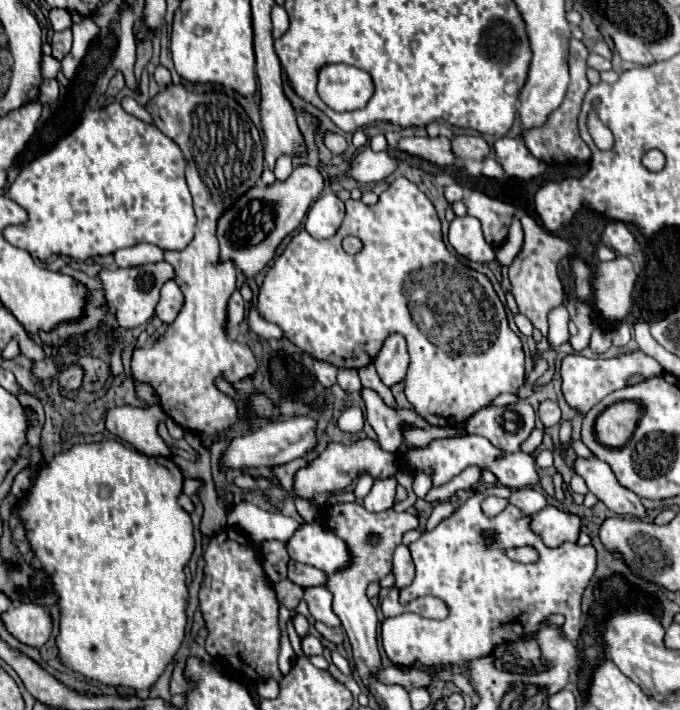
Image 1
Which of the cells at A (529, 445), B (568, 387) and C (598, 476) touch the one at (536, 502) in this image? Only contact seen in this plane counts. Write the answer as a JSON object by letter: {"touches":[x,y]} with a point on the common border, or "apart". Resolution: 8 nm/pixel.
{"A":"apart","B":"apart","C":"apart"}

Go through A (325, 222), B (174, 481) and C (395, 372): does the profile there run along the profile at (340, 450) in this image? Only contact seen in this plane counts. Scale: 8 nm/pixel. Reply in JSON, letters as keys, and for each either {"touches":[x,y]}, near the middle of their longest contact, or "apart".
{"A":"apart","B":"apart","C":"apart"}

